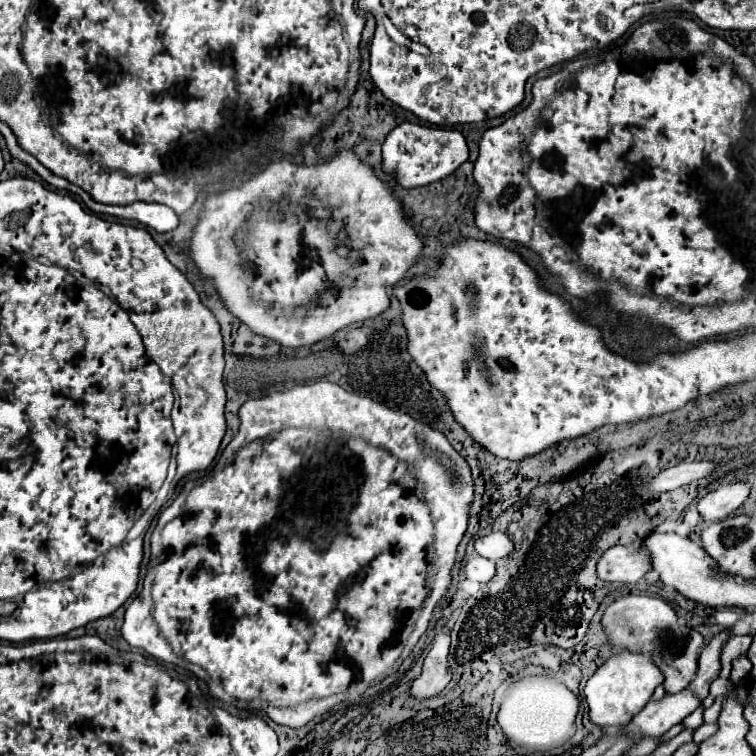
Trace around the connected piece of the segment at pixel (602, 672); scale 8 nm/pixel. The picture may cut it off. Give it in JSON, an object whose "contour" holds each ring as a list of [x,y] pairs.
{"contour":[[[623,651],[613,655],[599,667],[585,685],[585,701],[589,705],[589,719],[599,727],[625,727],[651,699],[657,685],[663,683],[663,675],[653,665],[651,655]]]}

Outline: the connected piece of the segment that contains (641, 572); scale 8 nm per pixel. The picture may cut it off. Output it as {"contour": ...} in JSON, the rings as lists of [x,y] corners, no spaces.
{"contour":[[[615,545],[597,563],[599,579],[617,583],[637,583],[651,569],[649,551],[645,545],[635,545],[633,549]]]}

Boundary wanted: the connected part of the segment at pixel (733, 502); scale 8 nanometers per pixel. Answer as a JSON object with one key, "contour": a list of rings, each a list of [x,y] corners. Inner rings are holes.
{"contour":[[[745,481],[717,487],[715,491],[707,493],[697,503],[697,511],[701,515],[701,521],[713,523],[713,521],[719,521],[719,519],[733,515],[737,511],[737,507],[747,499],[747,495],[749,495],[749,485]]]}

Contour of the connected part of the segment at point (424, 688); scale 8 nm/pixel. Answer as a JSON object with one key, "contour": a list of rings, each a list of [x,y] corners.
{"contour":[[[439,631],[432,644],[432,649],[427,654],[422,673],[414,680],[411,686],[411,696],[426,699],[441,693],[451,681],[448,656],[450,650],[450,632]]]}

